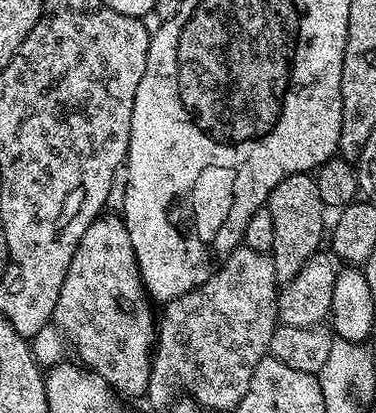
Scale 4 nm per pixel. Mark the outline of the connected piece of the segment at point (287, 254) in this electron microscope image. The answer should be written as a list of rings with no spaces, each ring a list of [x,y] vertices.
[[[308,172],[291,174],[271,190],[267,207],[271,210],[271,222],[275,225],[275,246],[271,255],[278,285],[284,286],[295,278],[310,258],[322,251],[321,239],[324,241],[327,236],[327,209],[323,201],[317,204],[318,194],[317,181]]]

